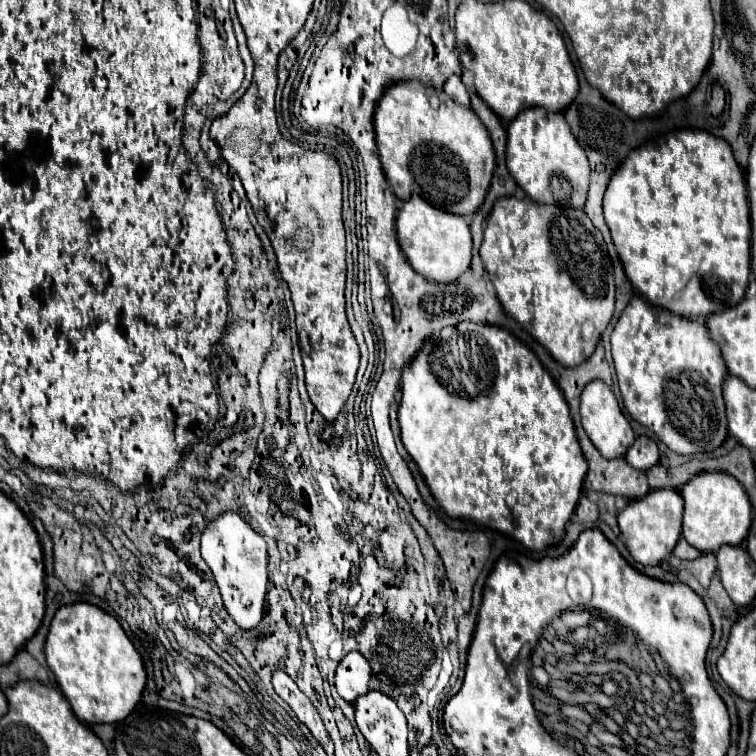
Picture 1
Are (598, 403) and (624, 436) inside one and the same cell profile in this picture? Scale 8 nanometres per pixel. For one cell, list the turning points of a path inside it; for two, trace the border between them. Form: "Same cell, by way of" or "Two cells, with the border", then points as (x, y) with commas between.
Same cell, by way of (610, 421)

